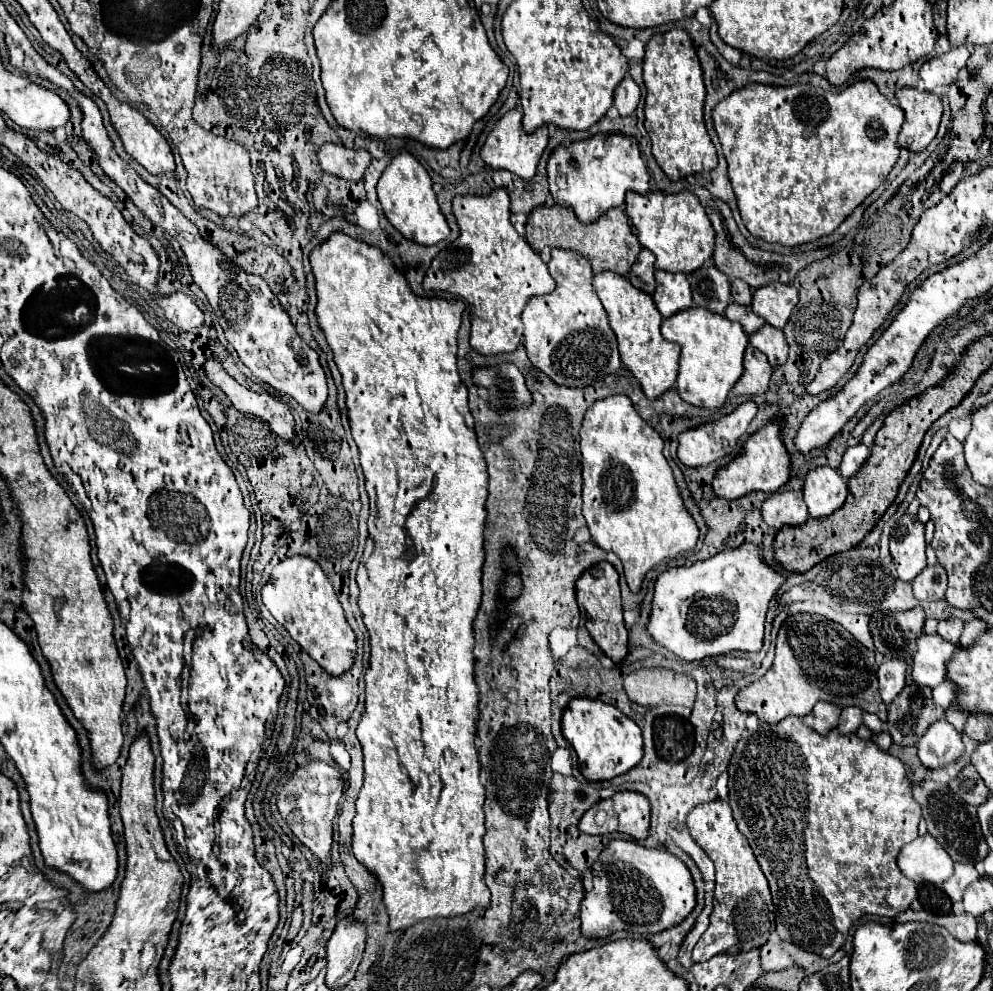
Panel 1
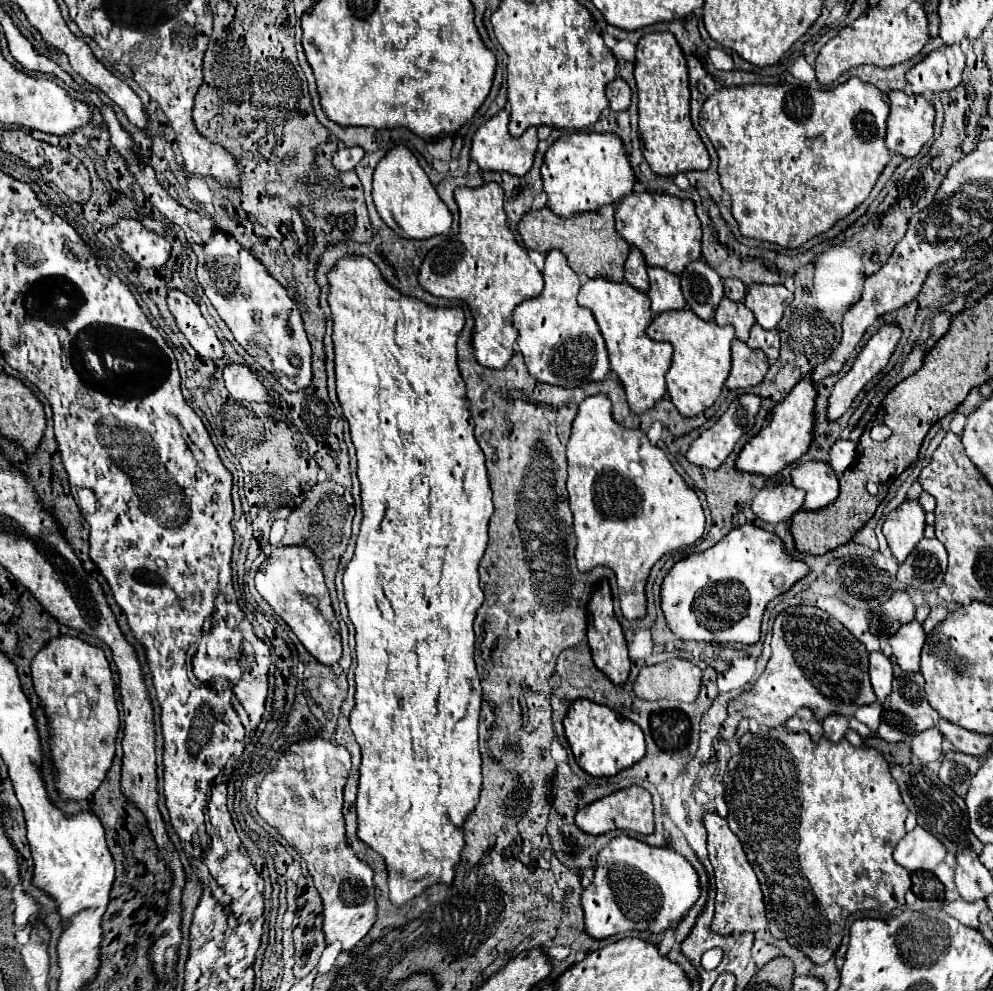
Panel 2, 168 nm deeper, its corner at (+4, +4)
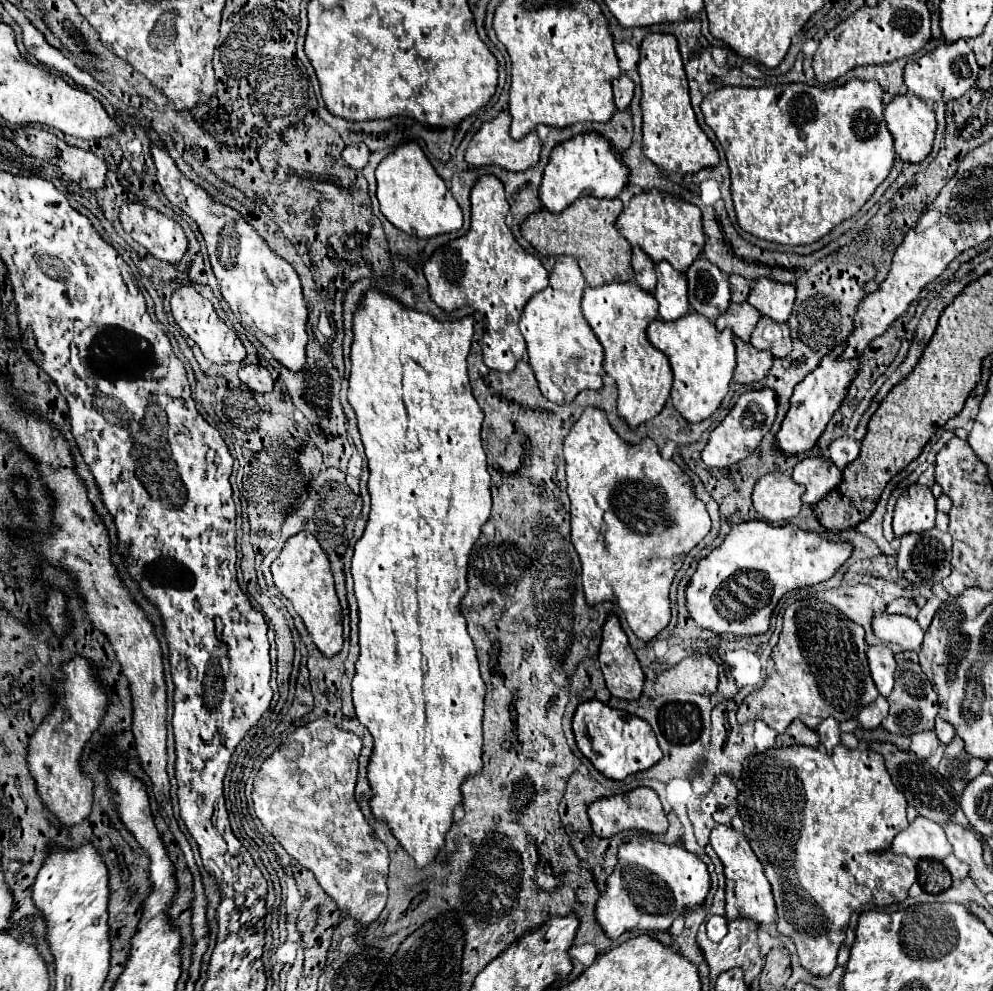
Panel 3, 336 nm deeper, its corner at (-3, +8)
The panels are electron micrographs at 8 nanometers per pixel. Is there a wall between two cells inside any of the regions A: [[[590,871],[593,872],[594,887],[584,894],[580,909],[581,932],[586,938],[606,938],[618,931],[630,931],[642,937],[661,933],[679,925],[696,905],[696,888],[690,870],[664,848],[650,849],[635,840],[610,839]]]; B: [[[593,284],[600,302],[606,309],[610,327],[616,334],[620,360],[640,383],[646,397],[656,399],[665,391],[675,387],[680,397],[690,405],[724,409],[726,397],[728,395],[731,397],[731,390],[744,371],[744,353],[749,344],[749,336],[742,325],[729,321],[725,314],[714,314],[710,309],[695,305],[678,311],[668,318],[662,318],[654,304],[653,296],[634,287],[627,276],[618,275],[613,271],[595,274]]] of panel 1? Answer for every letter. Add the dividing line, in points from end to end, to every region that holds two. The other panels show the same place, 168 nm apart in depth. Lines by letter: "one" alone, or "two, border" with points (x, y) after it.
A: one
B: two, border (663, 318), (660, 326), (661, 335), (666, 340), (674, 341), (680, 348), (674, 386)

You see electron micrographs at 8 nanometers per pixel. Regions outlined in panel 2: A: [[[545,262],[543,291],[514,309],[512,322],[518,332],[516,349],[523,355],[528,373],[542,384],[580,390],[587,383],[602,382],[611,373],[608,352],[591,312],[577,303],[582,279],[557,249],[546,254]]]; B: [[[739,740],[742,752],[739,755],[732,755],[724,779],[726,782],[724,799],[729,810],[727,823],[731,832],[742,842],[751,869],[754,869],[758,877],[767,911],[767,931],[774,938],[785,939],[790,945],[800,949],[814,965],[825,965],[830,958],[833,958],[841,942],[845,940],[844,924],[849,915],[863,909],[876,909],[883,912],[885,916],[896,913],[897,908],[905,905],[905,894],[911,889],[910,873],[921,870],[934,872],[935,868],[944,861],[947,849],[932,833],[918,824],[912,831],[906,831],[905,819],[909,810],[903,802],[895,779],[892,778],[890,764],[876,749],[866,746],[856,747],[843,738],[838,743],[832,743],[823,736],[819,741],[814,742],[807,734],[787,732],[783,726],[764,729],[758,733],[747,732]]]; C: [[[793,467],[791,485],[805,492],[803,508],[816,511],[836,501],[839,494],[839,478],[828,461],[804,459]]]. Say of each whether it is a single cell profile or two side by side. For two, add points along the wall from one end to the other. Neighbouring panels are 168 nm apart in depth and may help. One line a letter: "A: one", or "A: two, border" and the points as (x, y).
A: one
B: two, border (907, 832), (893, 846), (891, 856), (910, 872)
C: one

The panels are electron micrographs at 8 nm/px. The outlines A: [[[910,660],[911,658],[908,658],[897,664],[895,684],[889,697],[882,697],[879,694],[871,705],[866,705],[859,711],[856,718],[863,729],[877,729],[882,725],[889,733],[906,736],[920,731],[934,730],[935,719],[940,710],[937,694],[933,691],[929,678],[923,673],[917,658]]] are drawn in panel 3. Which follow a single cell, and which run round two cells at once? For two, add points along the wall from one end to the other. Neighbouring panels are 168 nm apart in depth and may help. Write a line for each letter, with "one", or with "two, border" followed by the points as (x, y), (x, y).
A: two, border (887, 698), (888, 709), (881, 721), (882, 724)

